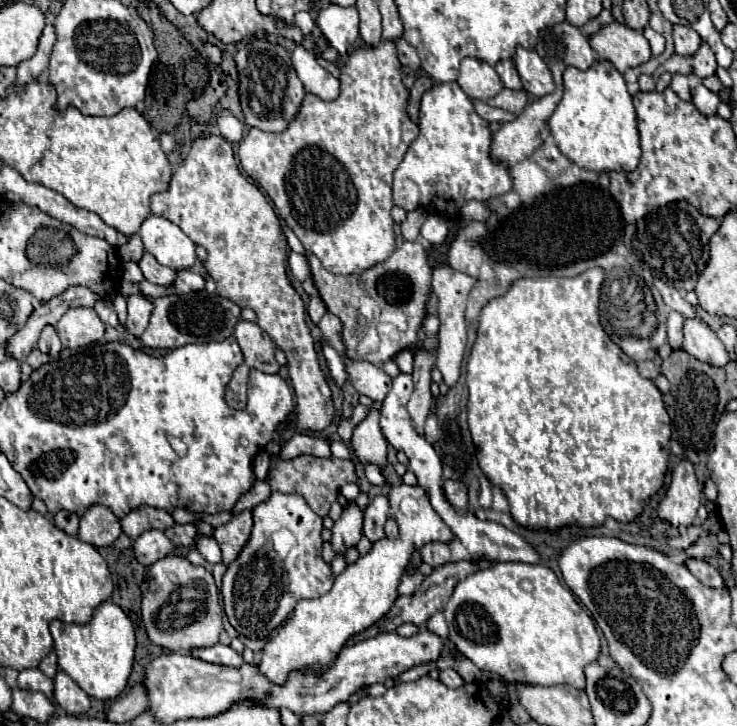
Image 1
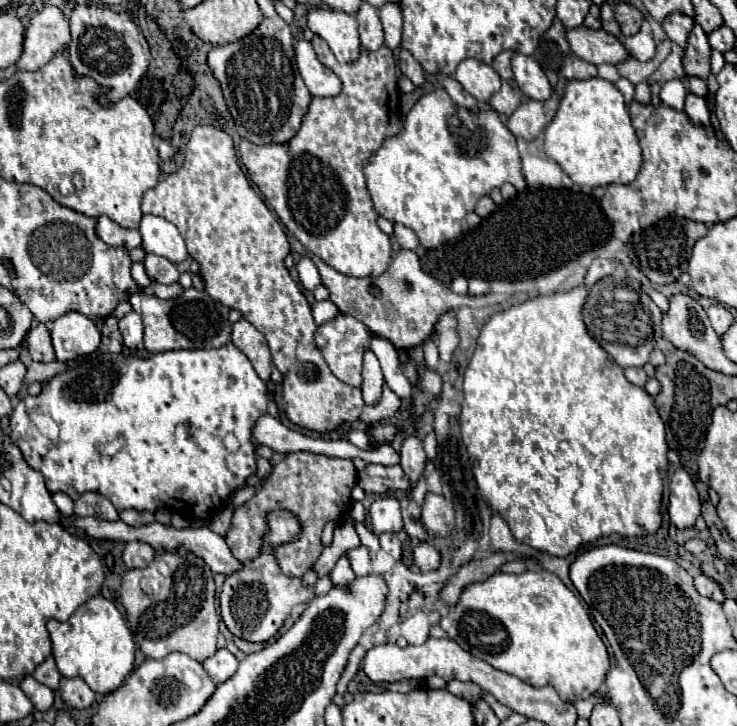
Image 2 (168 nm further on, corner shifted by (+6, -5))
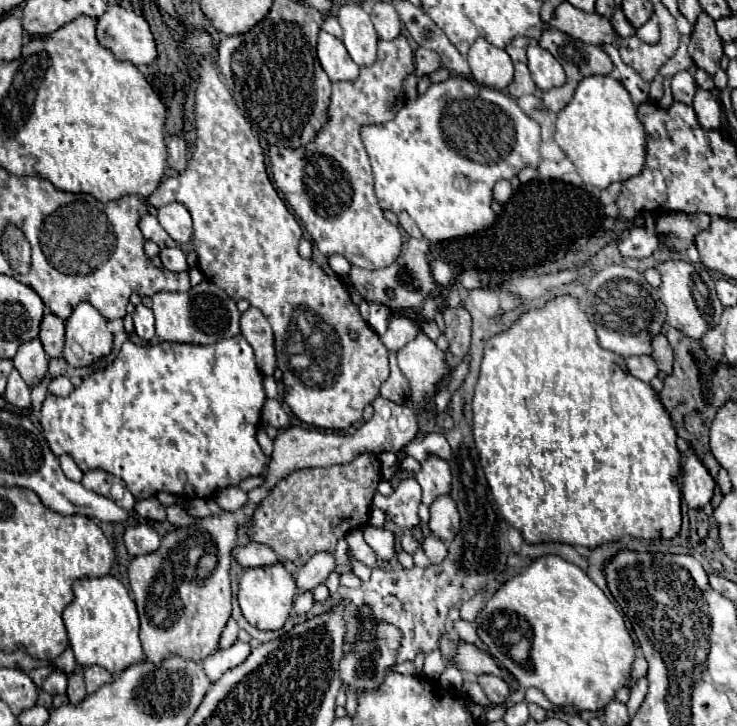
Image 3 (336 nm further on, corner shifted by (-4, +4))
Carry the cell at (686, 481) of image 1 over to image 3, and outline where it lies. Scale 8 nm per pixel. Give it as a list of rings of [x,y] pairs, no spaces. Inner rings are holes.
[[[688,456],[682,468],[682,494],[688,508],[704,508],[714,494],[714,478],[696,456]]]

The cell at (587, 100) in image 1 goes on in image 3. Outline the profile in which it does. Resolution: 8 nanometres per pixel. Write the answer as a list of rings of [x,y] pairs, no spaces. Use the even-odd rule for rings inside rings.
[[[588,76],[580,80],[574,98],[558,112],[554,140],[572,160],[584,184],[600,190],[614,182],[624,182],[644,168],[644,128],[636,116],[636,106],[630,100],[628,90],[612,76]]]

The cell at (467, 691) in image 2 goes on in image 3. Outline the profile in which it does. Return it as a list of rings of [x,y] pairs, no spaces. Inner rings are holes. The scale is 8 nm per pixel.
[[[482,674],[476,678],[478,684],[484,688],[486,696],[490,702],[494,704],[500,704],[500,702],[506,702],[508,696],[510,696],[510,684],[494,674]]]

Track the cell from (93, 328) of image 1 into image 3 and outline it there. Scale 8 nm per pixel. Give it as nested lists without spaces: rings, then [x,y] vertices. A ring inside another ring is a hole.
[[[80,302],[66,320],[64,358],[70,366],[90,366],[112,352],[108,320],[88,302]]]

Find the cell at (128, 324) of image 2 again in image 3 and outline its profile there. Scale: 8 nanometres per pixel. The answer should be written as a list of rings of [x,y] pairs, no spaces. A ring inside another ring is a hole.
[[[144,304],[136,306],[136,312],[134,312],[134,330],[144,340],[152,340],[154,338],[154,314]]]

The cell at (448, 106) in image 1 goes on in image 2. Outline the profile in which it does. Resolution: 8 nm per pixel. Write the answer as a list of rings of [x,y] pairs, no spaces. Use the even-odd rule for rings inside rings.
[[[438,87],[436,91],[426,93],[416,101],[404,121],[402,131],[396,137],[386,139],[378,153],[370,157],[364,175],[378,215],[392,223],[402,223],[414,229],[414,233],[420,237],[420,243],[428,249],[458,237],[464,217],[474,211],[478,199],[490,195],[492,189],[502,187],[504,183],[512,183],[520,191],[526,187],[520,173],[516,137],[506,129],[506,125],[502,125],[498,113],[492,109],[472,113],[464,107],[456,107],[444,87]]]

